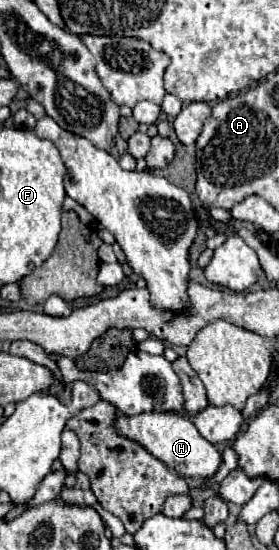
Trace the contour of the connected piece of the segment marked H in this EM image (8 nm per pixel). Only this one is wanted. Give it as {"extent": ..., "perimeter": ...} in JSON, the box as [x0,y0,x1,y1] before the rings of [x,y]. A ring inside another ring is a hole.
{"extent":[114,411,222,477],"perimeter":[[[148,411],[148,413],[140,413],[140,415],[132,415],[132,417],[118,413],[118,417],[114,419],[114,427],[116,427],[118,435],[140,443],[148,453],[152,453],[156,459],[166,463],[166,467],[178,471],[184,477],[210,477],[218,471],[218,467],[222,463],[220,453],[214,449],[214,445],[208,443],[198,433],[194,423],[180,413]]]}

